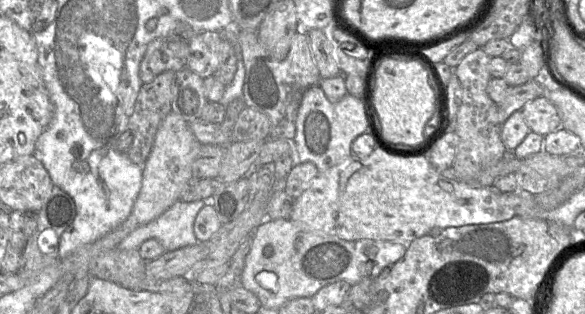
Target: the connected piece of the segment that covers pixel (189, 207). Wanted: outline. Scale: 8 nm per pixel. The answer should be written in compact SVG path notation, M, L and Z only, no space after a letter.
M210 199L193 202L177 200L160 216L139 226L127 235L117 246L118 249L137 249L144 241L157 239L166 251L173 251L198 243L193 231L193 223L202 207Z

